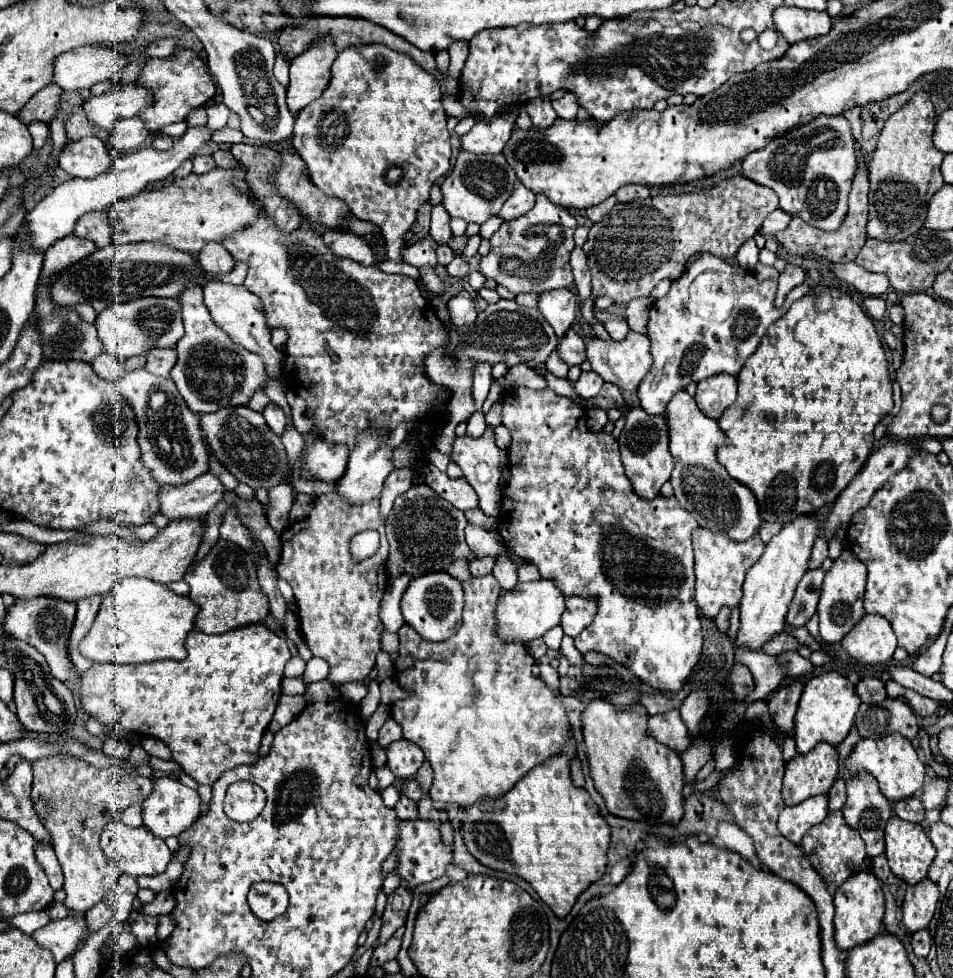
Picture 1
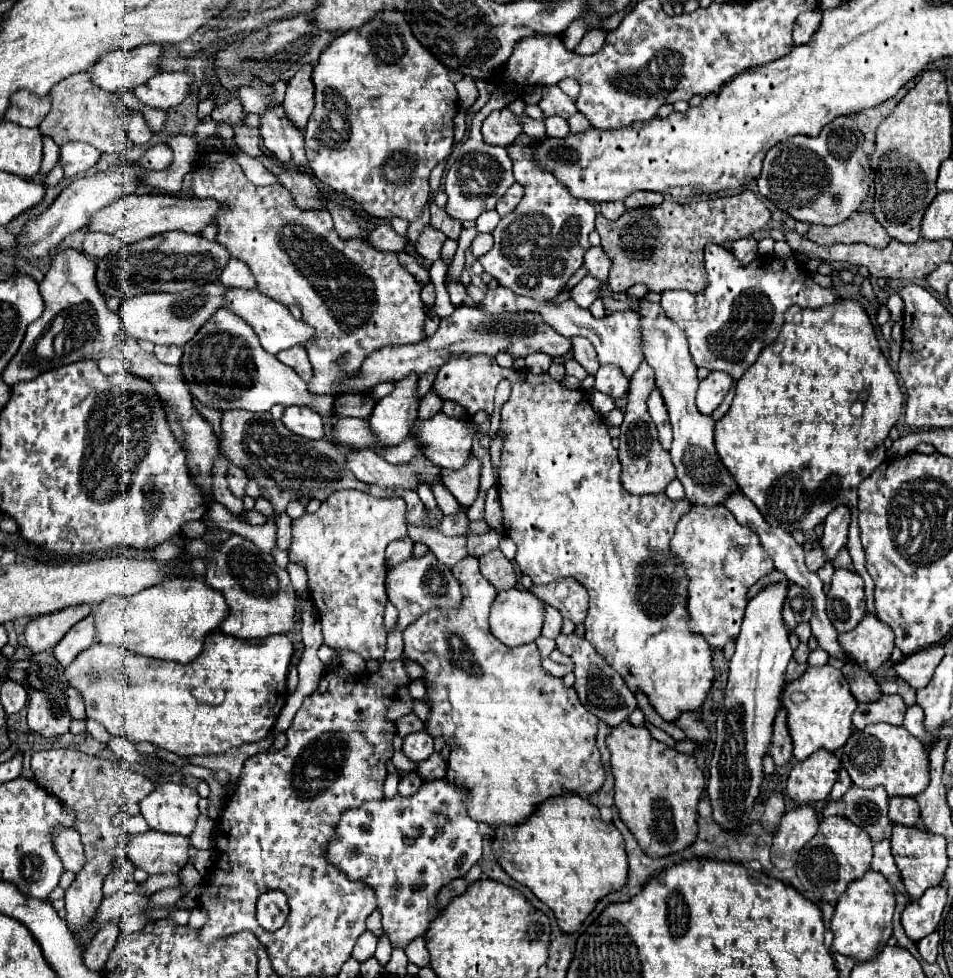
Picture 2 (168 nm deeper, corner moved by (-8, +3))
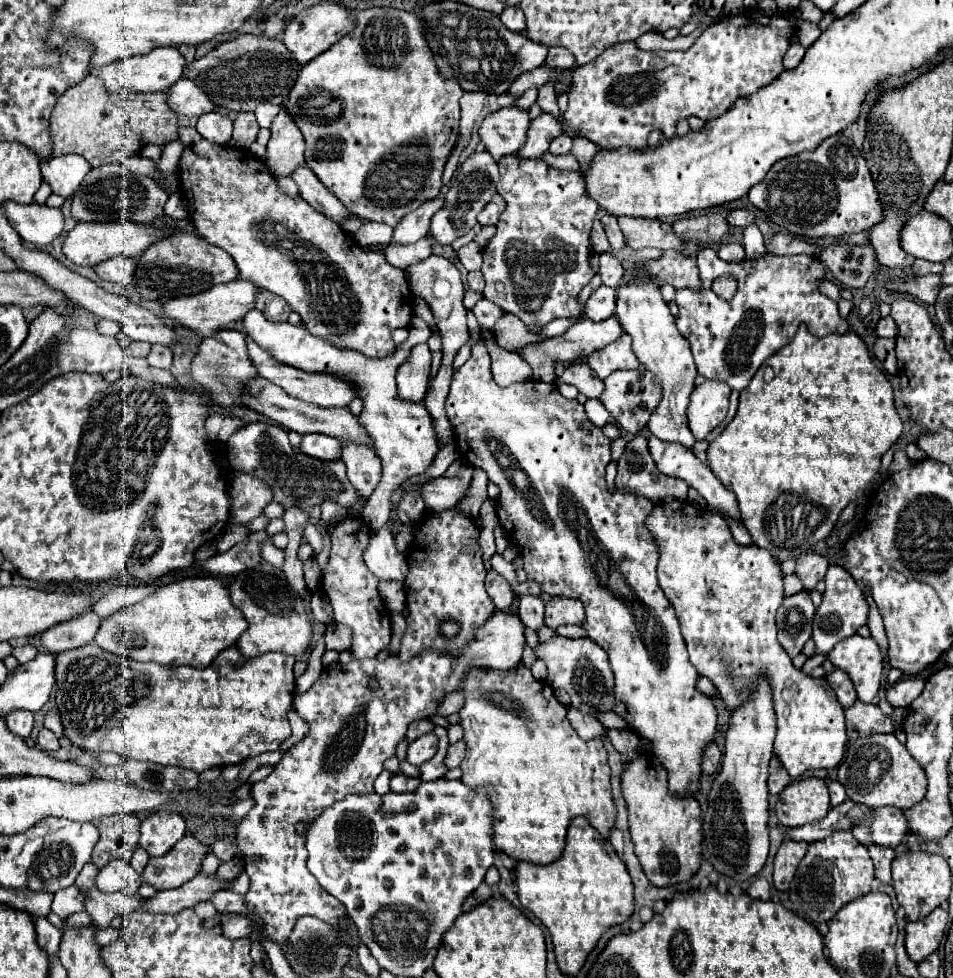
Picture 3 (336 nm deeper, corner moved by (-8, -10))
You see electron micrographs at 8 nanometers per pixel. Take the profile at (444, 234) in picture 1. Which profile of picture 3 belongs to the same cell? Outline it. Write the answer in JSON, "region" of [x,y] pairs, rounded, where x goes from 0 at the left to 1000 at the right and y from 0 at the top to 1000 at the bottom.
{"region":[[[445,241],[441,247],[437,249],[430,249],[430,252],[416,252],[416,249],[409,249],[405,252],[405,262],[407,262],[407,268],[416,274],[426,274],[426,272],[432,272],[441,266],[447,266],[451,260],[453,260],[453,241]]]}

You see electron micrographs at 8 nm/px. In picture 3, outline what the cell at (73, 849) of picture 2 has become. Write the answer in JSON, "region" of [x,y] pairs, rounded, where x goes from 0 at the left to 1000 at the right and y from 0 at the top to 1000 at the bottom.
{"region":[[[92,881],[86,888],[86,892],[82,894],[78,906],[82,910],[86,910],[90,933],[99,941],[101,949],[113,951],[118,941],[124,935],[130,937],[130,935],[139,933],[147,924],[147,920],[151,920],[151,918],[147,914],[143,914],[143,916],[136,916],[136,914],[109,914],[99,904],[101,894],[103,894],[103,888]]]}

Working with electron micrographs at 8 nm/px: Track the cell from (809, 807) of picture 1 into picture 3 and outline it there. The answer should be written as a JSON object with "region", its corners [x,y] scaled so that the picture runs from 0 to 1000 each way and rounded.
{"region":[[[823,857],[823,861],[818,863],[814,875],[812,875],[812,906],[816,910],[827,910],[829,902],[833,898],[833,892],[839,883],[839,879],[846,873],[848,863],[844,861],[833,861]]]}

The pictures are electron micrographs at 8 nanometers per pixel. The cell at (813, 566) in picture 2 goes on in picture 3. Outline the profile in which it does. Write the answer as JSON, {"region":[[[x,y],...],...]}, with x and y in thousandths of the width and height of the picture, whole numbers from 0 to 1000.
{"region":[[[835,587],[823,591],[823,607],[825,607],[825,609],[837,607],[837,605],[842,605],[842,603],[844,603],[844,599],[839,597],[839,591],[837,591]]]}

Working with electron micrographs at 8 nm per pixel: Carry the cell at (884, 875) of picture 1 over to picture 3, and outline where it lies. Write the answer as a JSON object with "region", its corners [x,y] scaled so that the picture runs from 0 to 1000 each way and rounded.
{"region":[[[915,863],[911,867],[913,877],[917,879],[917,888],[919,888],[919,898],[928,904],[936,904],[936,896],[934,896],[934,883],[940,877],[940,871],[936,867],[928,867],[921,863]]]}

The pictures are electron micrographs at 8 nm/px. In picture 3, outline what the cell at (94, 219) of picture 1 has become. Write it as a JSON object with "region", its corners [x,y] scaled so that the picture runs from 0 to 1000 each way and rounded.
{"region":[[[122,262],[122,264],[113,264],[105,270],[99,272],[99,278],[113,288],[124,288],[128,292],[136,292],[139,284],[141,284],[141,274],[143,274],[143,266],[141,264],[130,264],[130,262]]]}

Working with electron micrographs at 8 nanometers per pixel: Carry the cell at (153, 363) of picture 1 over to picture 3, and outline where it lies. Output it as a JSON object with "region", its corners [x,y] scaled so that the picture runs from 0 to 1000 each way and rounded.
{"region":[[[162,352],[159,354],[159,360],[157,364],[153,366],[157,374],[164,374],[164,376],[172,376],[172,378],[178,378],[180,376],[180,358],[176,354],[170,354],[170,352]]]}

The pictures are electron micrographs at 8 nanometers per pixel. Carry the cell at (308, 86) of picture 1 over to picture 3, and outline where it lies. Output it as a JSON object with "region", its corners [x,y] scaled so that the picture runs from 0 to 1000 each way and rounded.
{"region":[[[294,108],[292,119],[288,121],[283,139],[283,149],[279,149],[279,170],[290,180],[302,180],[315,168],[319,168],[319,141],[311,131],[306,119],[302,119],[302,110]]]}

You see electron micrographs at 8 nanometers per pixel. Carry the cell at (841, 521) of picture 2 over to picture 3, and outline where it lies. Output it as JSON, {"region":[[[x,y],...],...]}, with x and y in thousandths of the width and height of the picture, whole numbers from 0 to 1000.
{"region":[[[844,566],[837,571],[837,581],[835,587],[842,591],[846,603],[854,603],[856,595],[865,593],[867,583],[869,583],[869,573],[860,566]]]}

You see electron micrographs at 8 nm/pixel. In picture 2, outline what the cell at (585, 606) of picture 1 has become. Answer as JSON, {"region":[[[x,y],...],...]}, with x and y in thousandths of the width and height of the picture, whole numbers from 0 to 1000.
{"region":[[[583,592],[575,598],[558,598],[558,606],[588,625],[592,633],[611,637],[617,623],[617,606],[602,592]]]}

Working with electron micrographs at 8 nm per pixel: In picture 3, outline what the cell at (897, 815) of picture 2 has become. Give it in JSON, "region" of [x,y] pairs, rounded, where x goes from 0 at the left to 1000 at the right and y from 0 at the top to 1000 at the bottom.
{"region":[[[917,826],[915,861],[940,867],[953,855],[953,840],[944,826]]]}

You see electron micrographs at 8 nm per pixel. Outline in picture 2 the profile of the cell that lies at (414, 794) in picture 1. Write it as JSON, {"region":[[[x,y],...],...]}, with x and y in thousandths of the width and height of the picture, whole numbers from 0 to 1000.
{"region":[[[455,770],[449,778],[441,780],[439,782],[439,790],[443,792],[445,799],[455,797],[455,794],[466,794],[468,792],[468,780],[466,780],[464,772],[462,770]]]}

